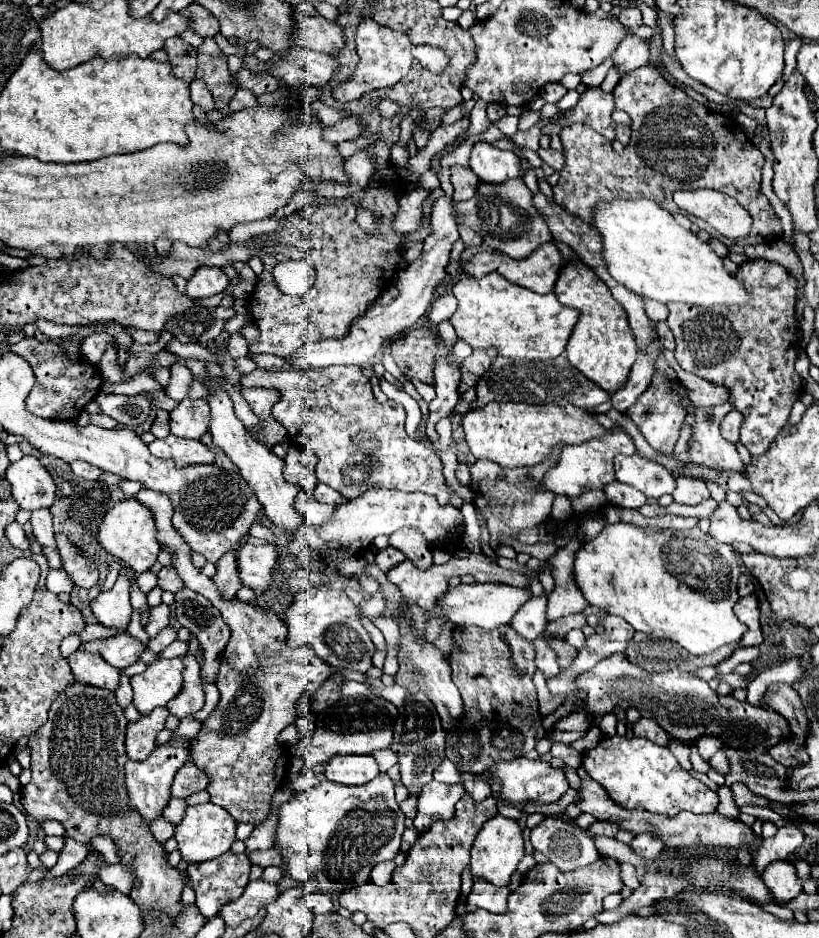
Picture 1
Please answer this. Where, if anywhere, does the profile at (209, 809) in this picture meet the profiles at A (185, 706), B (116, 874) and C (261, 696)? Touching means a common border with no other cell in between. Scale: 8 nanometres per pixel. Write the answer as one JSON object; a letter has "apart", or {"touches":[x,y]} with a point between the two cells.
{"A":"apart","B":"apart","C":{"touches":[224,809]}}

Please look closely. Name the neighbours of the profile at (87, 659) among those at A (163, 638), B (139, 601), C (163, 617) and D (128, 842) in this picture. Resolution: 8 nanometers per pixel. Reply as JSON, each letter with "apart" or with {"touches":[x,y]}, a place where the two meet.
{"A":"apart","B":"apart","C":"apart","D":{"touches":[94,686]}}

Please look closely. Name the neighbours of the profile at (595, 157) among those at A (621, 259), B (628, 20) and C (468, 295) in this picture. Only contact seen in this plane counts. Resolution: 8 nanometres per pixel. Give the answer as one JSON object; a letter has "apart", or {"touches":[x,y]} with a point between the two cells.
{"A":{"touches":[630,199]},"B":"apart","C":"apart"}

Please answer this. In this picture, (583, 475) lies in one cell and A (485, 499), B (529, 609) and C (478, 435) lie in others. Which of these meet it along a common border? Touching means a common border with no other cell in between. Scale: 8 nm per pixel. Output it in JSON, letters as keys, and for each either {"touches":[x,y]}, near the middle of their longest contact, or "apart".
{"A":{"touches":[550,469]},"B":"apart","C":{"touches":[586,441]}}

